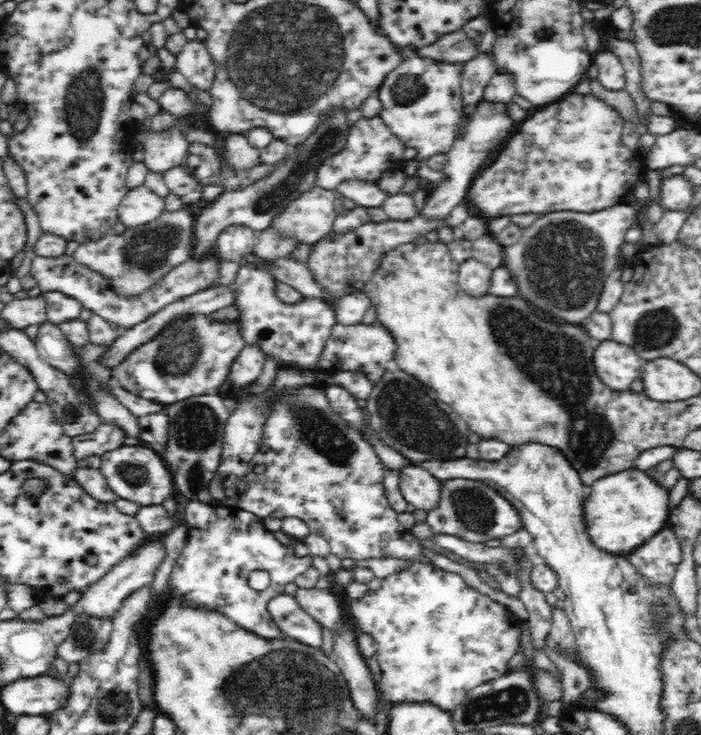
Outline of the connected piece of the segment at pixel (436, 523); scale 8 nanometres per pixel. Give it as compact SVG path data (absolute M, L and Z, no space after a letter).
M454 479L443 482L441 504L427 513L426 522L440 535L459 536L464 541L485 542L502 538L523 528L518 509L494 488L478 480Z

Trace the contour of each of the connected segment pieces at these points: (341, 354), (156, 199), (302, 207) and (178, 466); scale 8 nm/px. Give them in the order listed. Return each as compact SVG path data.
M337 320L320 354L319 364L329 374L362 368L366 370L374 384L384 374L384 370L393 364L397 349L396 335L384 323L377 321L372 324L364 324L362 321L357 321L354 324L344 324Z
M142 182L127 190L118 208L119 225L136 225L155 219L165 208L164 197Z
M312 187L289 202L272 223L307 245L313 243L333 227L337 215L334 211L336 196L335 189Z
M215 392L192 396L166 406L170 416L170 440L162 457L168 468L168 462L174 464L170 469L174 474L175 493L180 494L182 500L196 496L210 503L210 486L221 464L225 421L230 415L225 401L223 396Z

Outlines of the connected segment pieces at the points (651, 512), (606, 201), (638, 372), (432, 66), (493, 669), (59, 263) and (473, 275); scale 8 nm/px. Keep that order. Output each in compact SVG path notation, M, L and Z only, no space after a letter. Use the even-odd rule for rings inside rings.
M636 465L599 478L584 506L592 539L600 547L622 554L645 543L667 524L672 508L670 492L671 488L661 484L650 469Z
M573 88L568 94L564 93L564 98L540 106L532 108L532 114L514 124L514 132L503 140L490 162L470 180L466 189L468 206L490 218L563 210L591 213L624 202L636 184L645 182L649 169L647 158L624 144L624 118L616 106L608 104L596 92L578 94Z
M612 338L599 341L596 354L594 354L598 376L614 390L628 390L635 379L642 378L645 362L632 345L615 341Z
M419 51L402 60L388 71L376 88L376 96L382 104L380 116L392 129L392 132L408 147L416 148L416 156L410 162L403 163L401 169L406 177L417 173L420 165L434 154L450 153L456 143L456 136L463 120L461 84L464 74L464 63L432 58Z
M412 562L408 566L398 567L396 570L385 574L382 583L376 590L369 590L366 596L350 602L350 620L355 628L370 632L376 642L375 654L378 661L378 680L375 681L382 701L386 704L400 702L401 700L431 700L438 703L442 708L452 711L465 698L468 692L481 684L504 676L507 671L508 660L519 651L521 638L520 619L514 615L504 604L492 600L492 595L480 591L474 585L468 583L463 573L450 571L444 567L438 567L428 562Z
M215 251L193 255L182 264L173 268L159 283L140 296L118 296L112 292L109 284L97 272L87 266L77 263L72 256L65 254L51 257L34 257L31 271L36 277L38 288L43 293L61 292L80 301L84 309L98 315L114 327L122 330L132 328L143 320L148 320L152 314L162 310L167 304L172 304L185 296L190 296L202 289L207 289L218 283L222 272L222 258Z
M474 257L460 263L458 282L468 296L480 298L490 293L493 268Z

